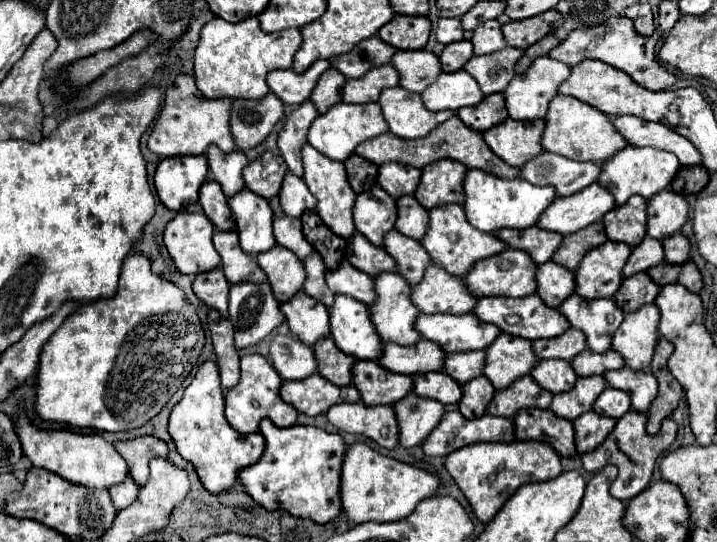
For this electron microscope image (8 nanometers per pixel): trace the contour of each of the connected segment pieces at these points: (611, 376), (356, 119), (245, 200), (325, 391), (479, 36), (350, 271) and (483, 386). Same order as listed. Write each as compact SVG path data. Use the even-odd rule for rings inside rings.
M624 367L622 371L608 371L604 375L608 385L630 393L632 409L646 413L656 399L656 377L650 371L632 371Z
M340 103L340 107L336 105L328 113L318 115L318 119L310 125L308 143L322 155L328 155L328 159L336 159L336 161L344 163L360 143L374 139L378 135L384 135L384 133L388 133L388 123L386 123L378 103L368 103L368 105Z
M242 189L238 195L228 199L230 209L236 217L236 231L244 253L256 257L270 251L276 245L274 239L274 213L266 199Z
M314 373L304 381L286 381L280 387L280 397L290 403L298 413L322 415L332 405L340 403L340 387L328 383L322 375Z
M492 19L492 21L482 21L474 29L472 45L474 45L474 55L490 55L492 51L500 51L506 47L506 39L502 35L502 25Z
M348 261L340 263L340 267L336 271L328 271L326 283L334 291L334 295L348 295L366 305L376 301L374 279L370 275L358 271L356 267L352 267Z
M480 375L468 383L462 385L462 399L458 403L460 407L460 413L466 417L466 419L476 419L476 417L482 417L488 409L488 403L492 401L496 389L492 387L492 383Z

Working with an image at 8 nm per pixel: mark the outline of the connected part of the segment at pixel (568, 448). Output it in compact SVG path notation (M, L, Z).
M524 409L514 417L516 439L534 439L552 445L562 457L576 457L574 427L550 409Z

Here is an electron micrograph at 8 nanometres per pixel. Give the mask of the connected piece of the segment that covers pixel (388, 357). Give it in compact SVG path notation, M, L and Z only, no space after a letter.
M420 341L412 347L402 347L396 343L384 343L384 355L380 357L380 365L388 371L402 375L416 375L428 371L444 369L444 351L436 347L432 341Z

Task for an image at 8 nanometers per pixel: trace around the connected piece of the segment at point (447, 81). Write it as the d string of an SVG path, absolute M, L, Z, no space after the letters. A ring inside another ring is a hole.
M466 71L442 73L424 93L422 101L428 111L458 111L462 107L474 107L484 99L476 79Z

